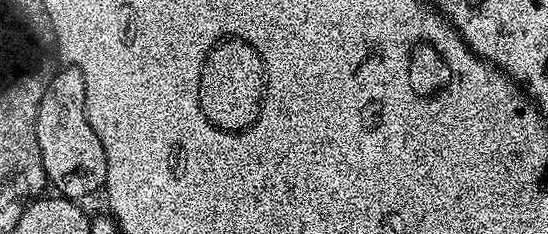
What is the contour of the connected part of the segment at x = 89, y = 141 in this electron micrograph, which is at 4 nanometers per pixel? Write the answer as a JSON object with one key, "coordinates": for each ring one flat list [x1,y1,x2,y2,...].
{"coordinates":[[72,65,62,66,57,76,45,85,43,101,37,114,37,140,43,161,45,178,58,196,74,201,85,201,88,195,102,190,107,177,107,157,103,145,91,129,85,112,83,73]]}

